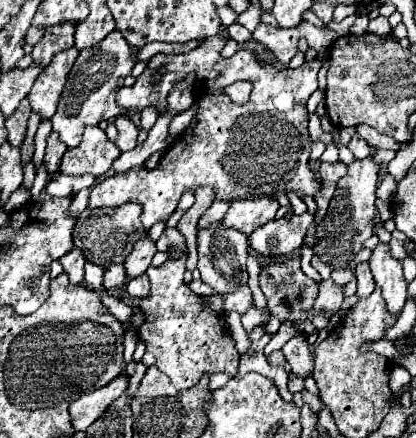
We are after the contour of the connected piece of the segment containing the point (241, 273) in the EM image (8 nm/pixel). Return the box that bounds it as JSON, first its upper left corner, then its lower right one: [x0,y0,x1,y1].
[196,221,248,295]

